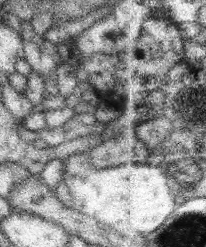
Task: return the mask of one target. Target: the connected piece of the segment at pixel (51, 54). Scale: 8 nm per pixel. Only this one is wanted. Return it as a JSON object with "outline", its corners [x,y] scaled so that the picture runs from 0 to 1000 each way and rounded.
{"outline":[[[97,81],[97,150],[112,174],[117,239],[131,259],[180,296],[228,304],[238,291],[257,291],[277,263],[306,243],[301,231],[320,223],[291,223],[277,206],[282,190],[306,190],[267,174],[248,174],[160,130],[155,105],[141,85]]]}

